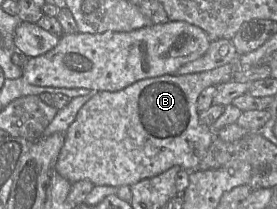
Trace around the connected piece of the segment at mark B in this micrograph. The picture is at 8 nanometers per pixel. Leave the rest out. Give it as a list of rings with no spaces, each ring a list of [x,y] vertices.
[[[236,61],[234,63],[228,63],[215,69],[199,73],[182,76],[163,75],[160,77],[139,80],[116,92],[98,91],[81,107],[81,109],[77,113],[75,120],[71,123],[71,125],[65,132],[64,144],[56,162],[56,171],[71,184],[81,180],[88,180],[92,182],[94,186],[106,185],[118,188],[124,185],[132,186],[133,184],[143,179],[157,176],[173,166],[180,166],[183,170],[186,170],[188,172],[197,169],[200,161],[207,153],[210,144],[215,138],[215,134],[212,133],[212,128],[202,125],[199,122],[199,112],[197,110],[198,96],[205,88],[209,86],[218,86],[222,83],[231,81],[233,79],[235,71]]]

